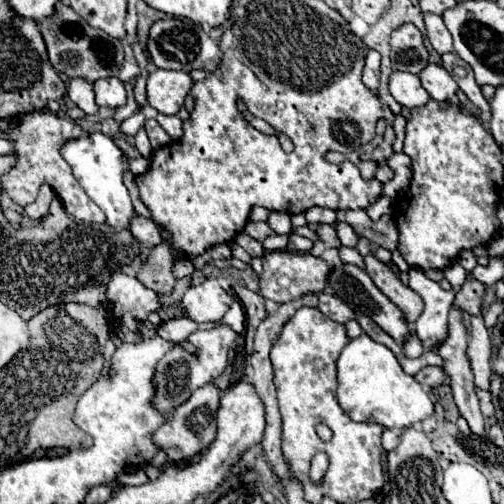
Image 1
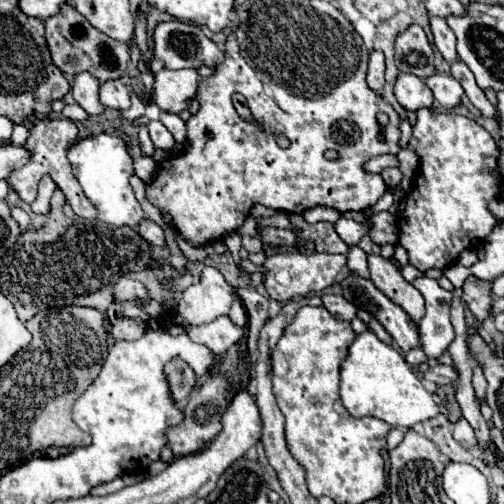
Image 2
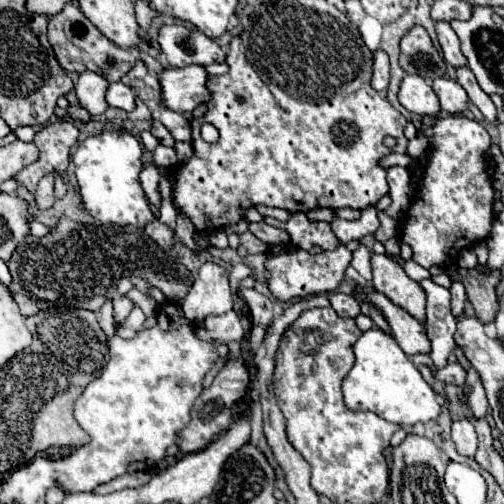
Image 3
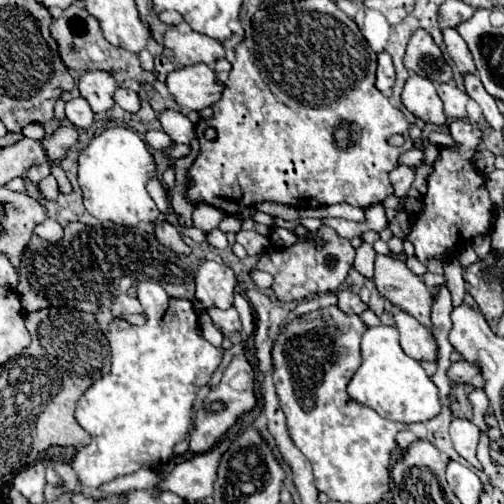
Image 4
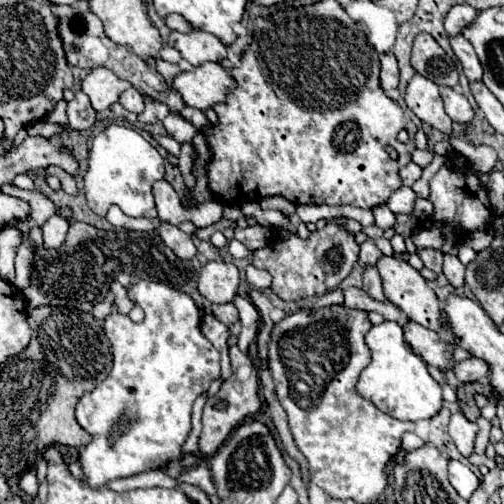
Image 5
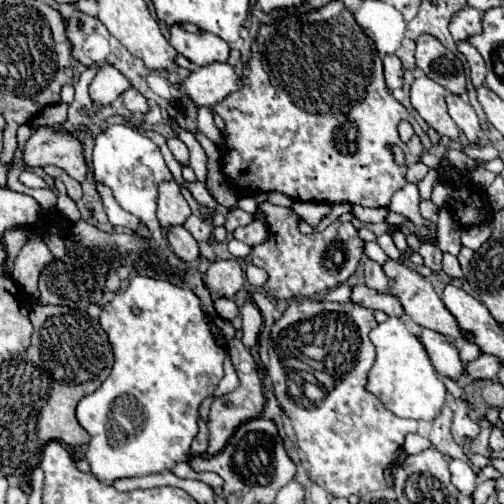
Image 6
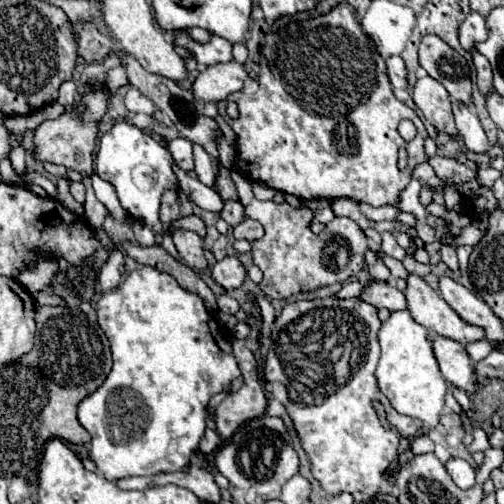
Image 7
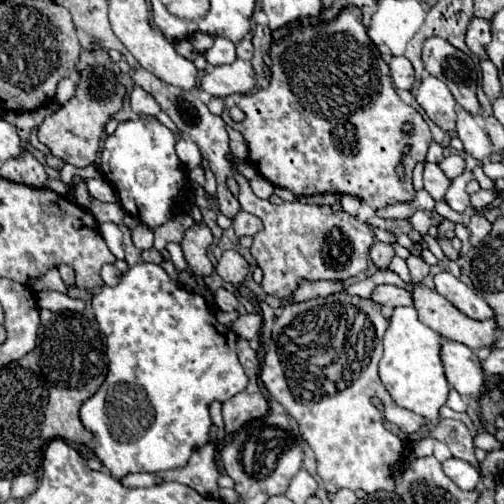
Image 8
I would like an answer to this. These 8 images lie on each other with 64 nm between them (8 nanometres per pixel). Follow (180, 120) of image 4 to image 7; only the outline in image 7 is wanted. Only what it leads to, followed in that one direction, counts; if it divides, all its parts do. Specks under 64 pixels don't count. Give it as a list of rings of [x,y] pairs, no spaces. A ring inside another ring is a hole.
[[[194,146],[194,162],[196,162],[196,174],[198,174],[200,182],[204,182],[210,188],[216,188],[214,164],[212,164],[212,160],[208,160],[208,154],[204,152],[204,148]]]

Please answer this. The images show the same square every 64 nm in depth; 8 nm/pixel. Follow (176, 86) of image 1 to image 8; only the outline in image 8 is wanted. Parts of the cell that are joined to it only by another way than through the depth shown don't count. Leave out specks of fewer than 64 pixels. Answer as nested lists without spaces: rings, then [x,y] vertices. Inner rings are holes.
[[[236,58],[232,64],[214,66],[200,82],[200,88],[212,96],[226,98],[230,94],[246,94],[256,86],[256,72],[250,62]]]

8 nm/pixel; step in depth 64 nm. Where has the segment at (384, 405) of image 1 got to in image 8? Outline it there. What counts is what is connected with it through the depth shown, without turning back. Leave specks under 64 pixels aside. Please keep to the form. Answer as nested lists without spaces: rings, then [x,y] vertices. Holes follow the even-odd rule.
[[[394,308],[390,328],[384,336],[384,356],[380,360],[380,378],[386,384],[390,396],[396,400],[396,404],[428,418],[432,426],[438,420],[440,406],[446,404],[450,390],[440,360],[442,342],[444,338],[438,332],[418,320],[416,308]]]

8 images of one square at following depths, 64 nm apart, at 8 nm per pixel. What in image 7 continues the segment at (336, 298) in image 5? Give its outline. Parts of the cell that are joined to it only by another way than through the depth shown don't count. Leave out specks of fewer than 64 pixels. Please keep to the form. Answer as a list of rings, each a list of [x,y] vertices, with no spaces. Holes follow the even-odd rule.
[[[368,280],[366,284],[364,284],[364,282],[350,282],[350,284],[344,284],[336,296],[340,296],[340,298],[360,296],[360,294],[362,294],[362,290],[364,290],[368,284],[372,284],[372,282],[376,282],[376,280]]]

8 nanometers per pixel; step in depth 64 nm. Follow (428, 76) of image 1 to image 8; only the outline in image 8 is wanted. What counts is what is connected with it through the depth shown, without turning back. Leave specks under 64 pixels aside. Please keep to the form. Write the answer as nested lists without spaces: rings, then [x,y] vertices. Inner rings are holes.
[[[456,108],[458,112],[458,122],[456,122],[456,132],[458,138],[464,144],[464,150],[474,156],[476,160],[484,162],[486,158],[492,156],[492,144],[490,138],[486,136],[484,128],[480,128],[480,124],[476,122],[476,118],[472,114],[468,114],[464,108]]]

